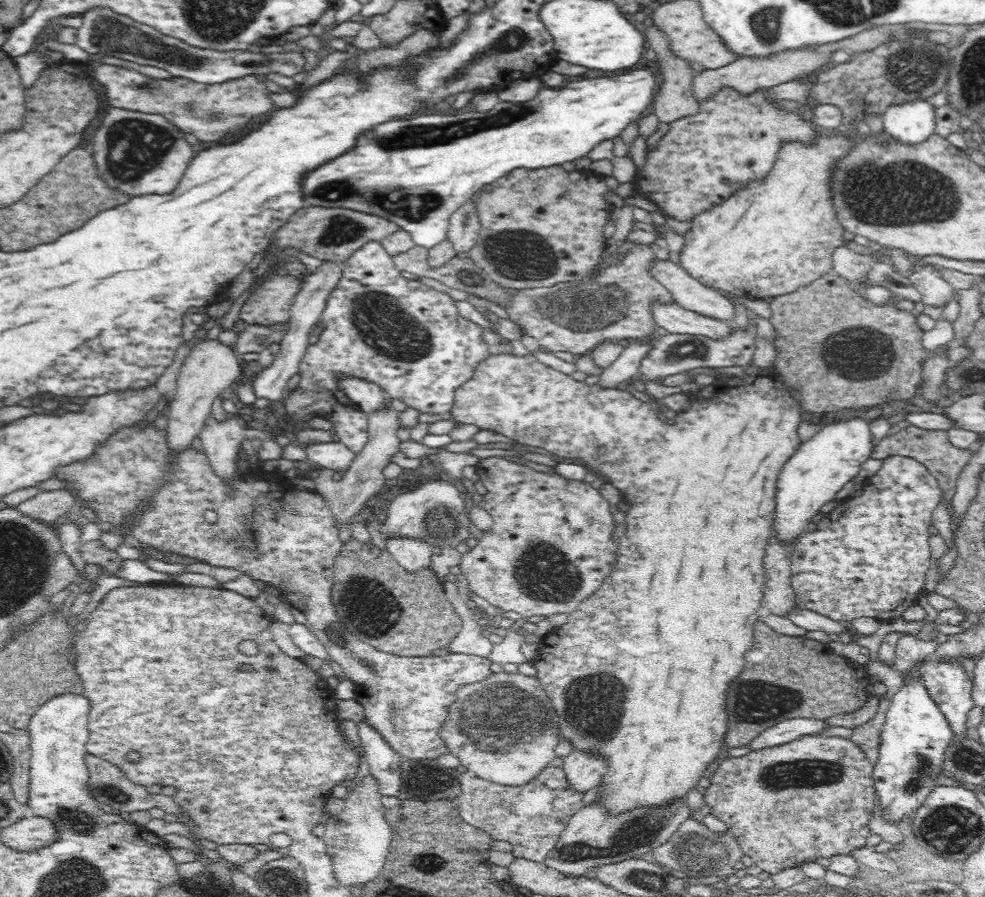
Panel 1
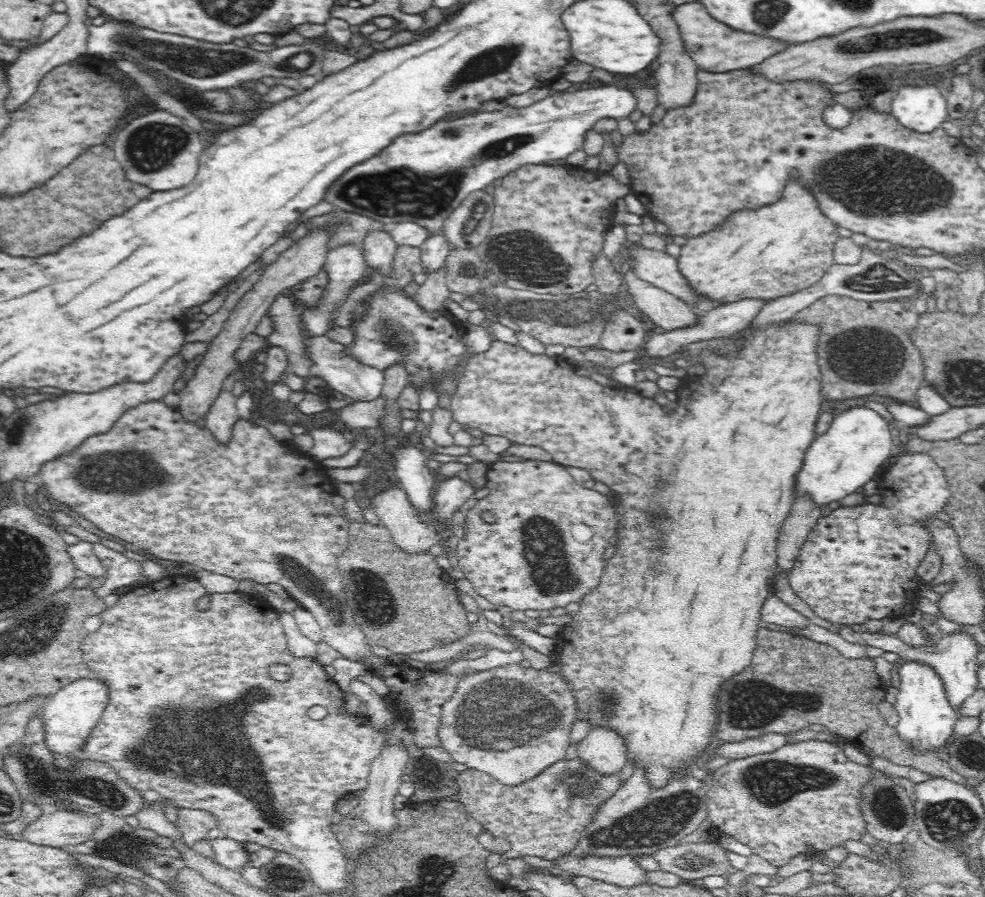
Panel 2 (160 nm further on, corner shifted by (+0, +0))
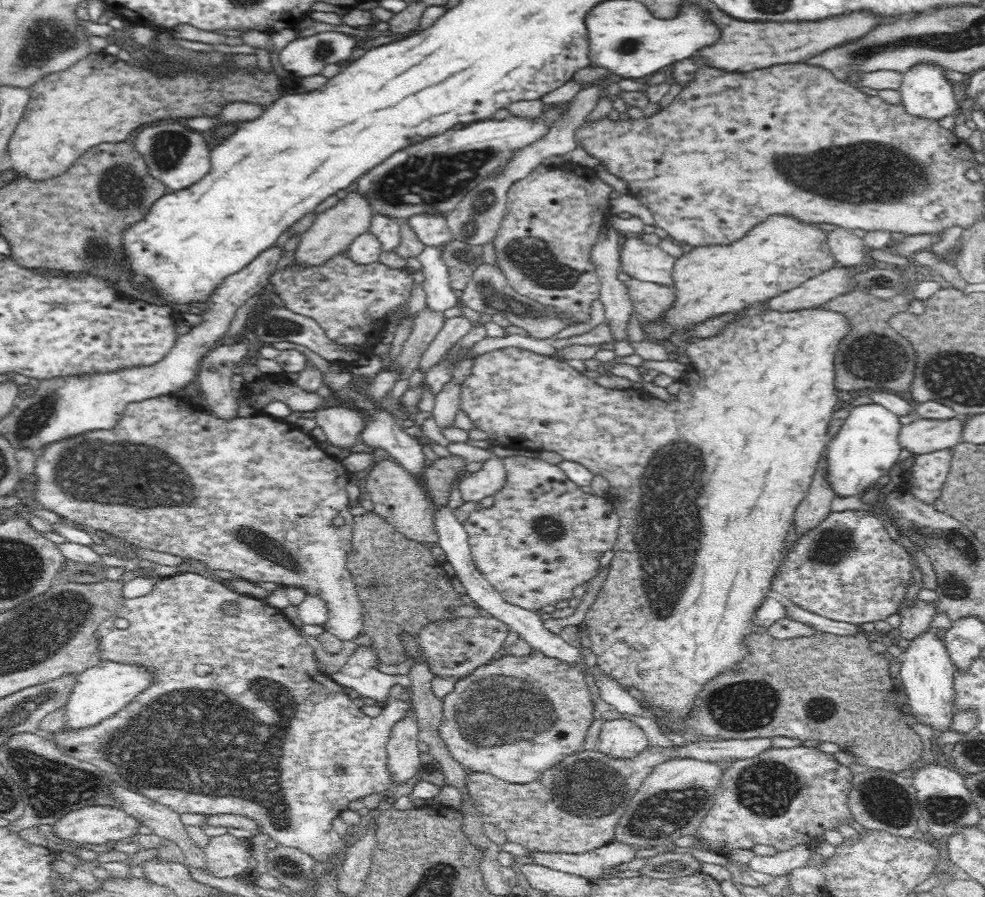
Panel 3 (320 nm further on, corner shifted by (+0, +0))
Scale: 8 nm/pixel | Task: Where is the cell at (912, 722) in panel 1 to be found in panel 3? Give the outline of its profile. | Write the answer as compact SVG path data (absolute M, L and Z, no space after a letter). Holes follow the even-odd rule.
M930 628L916 640L910 641L910 646L903 650L900 660L900 682L906 692L910 714L918 724L932 728L934 732L945 733L950 730L952 718L958 711L954 690L955 668L936 630Z

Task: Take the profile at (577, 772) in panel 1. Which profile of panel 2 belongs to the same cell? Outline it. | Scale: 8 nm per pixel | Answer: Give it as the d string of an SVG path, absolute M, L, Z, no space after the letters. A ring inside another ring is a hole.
M592 729L578 744L576 759L602 776L619 774L626 763L622 739L610 729Z

